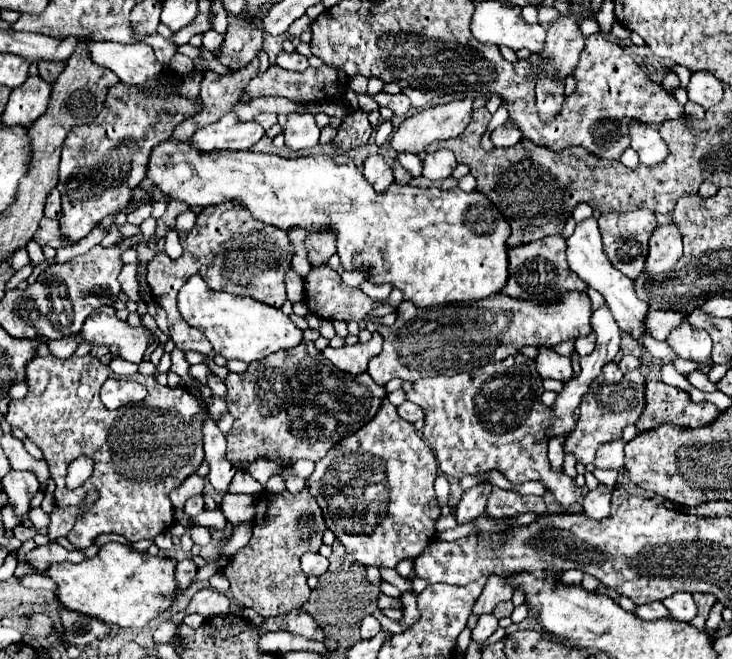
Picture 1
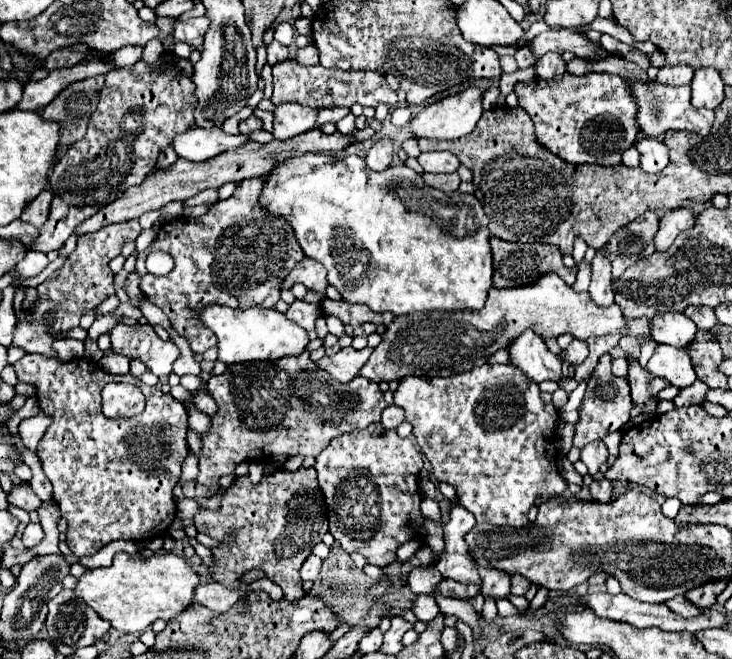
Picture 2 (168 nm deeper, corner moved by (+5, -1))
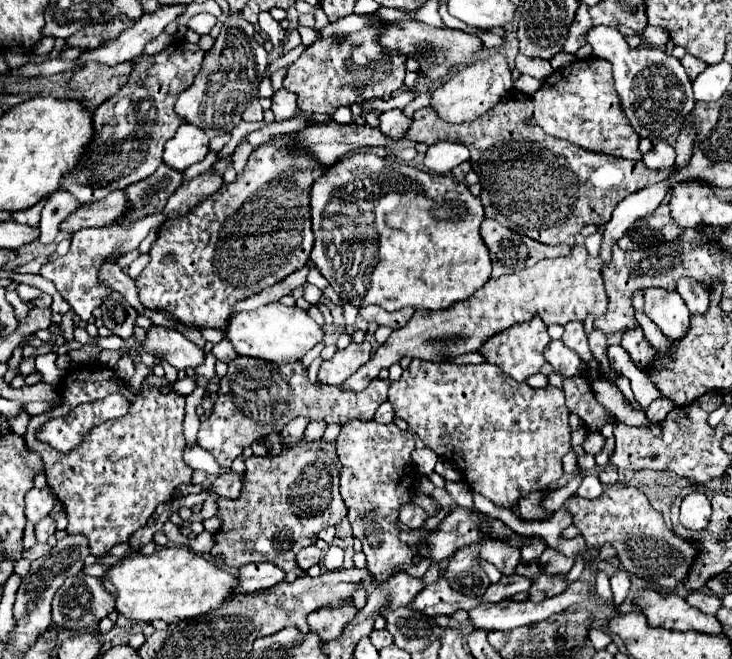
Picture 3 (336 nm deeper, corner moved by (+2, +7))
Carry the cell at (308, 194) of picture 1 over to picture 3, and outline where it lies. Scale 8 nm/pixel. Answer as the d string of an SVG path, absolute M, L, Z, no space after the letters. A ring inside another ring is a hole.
M348 154L346 158L342 158L340 162L336 162L334 166L330 166L326 170L324 176L320 176L314 186L312 186L312 232L314 232L314 248L310 254L310 262L320 270L320 274L330 282L330 286L334 288L334 292L340 296L342 302L350 302L356 308L362 306L382 306L384 310L392 312L392 310L400 310L404 306L414 306L416 310L446 310L450 308L454 302L460 300L468 300L478 288L482 288L488 280L490 280L490 256L488 256L488 248L482 242L480 236L480 222L484 220L484 208L478 196L474 196L468 186L464 186L462 182L450 178L450 176L438 176L438 174L428 174L424 170L416 170L408 164L400 164L400 162L392 162L388 158L380 158L376 154Z

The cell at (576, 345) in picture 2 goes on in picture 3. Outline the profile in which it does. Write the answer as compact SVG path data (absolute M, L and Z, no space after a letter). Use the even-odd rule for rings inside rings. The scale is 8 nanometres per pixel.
M552 340L544 352L546 356L546 362L554 368L554 372L562 374L564 378L566 376L574 376L578 366L580 366L580 358L578 354L574 354L574 350L566 348L562 344L562 340Z

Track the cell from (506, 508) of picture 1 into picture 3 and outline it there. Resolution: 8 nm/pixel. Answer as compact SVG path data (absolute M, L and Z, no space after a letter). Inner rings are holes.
M412 360L402 378L392 382L388 402L394 406L396 416L406 420L428 448L440 458L456 464L470 490L510 510L518 498L552 486L562 476L562 456L572 448L568 424L570 412L564 404L564 392L552 386L534 390L526 382L518 384L488 362L458 366L448 362L434 364L430 360Z

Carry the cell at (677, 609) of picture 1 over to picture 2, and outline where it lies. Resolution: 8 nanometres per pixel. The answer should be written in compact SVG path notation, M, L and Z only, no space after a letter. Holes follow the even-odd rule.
M675 596L675 598L667 600L667 606L669 606L673 612L677 612L679 616L685 616L685 618L701 614L701 610L695 608L695 606L685 598L685 596Z

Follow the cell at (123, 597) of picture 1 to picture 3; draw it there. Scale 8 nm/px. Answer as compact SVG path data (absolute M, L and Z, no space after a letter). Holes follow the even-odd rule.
M164 546L152 556L136 554L120 564L112 566L102 578L106 590L110 590L118 604L116 610L136 622L164 620L168 624L176 620L188 620L202 616L214 608L220 608L238 586L238 578L226 572L220 564L206 560L186 546Z

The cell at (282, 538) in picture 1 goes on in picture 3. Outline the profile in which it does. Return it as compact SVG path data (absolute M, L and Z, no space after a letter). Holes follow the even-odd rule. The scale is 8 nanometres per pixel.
M304 436L294 444L294 446L284 446L282 452L278 456L256 456L252 454L248 460L246 460L246 472L244 472L244 486L242 486L242 492L238 498L230 500L230 498L220 498L218 500L218 518L222 520L222 528L216 532L216 544L212 548L212 558L218 560L218 562L224 562L232 568L242 568L244 564L248 562L272 562L276 566L280 566L284 572L296 572L298 576L304 576L306 572L302 572L296 564L294 564L294 556L304 548L304 546L310 546L316 542L316 534L326 528L326 526L336 526L340 524L340 520L346 516L346 504L340 496L340 490L338 490L338 482L340 482L340 470L342 470L342 464L338 460L338 454L334 452L334 440L332 442L326 442L326 440L312 440L308 442Z

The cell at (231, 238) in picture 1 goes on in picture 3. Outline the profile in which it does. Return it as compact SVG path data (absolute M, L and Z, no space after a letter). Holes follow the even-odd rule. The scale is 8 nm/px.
M270 140L260 144L234 182L222 184L218 192L198 202L190 212L176 220L168 218L160 226L160 238L150 248L150 264L136 280L142 306L148 310L166 310L184 326L224 330L236 302L262 292L308 264L314 246L310 184L318 180L322 172L326 172L326 166L306 156L306 152L286 152L286 148L274 148ZM166 254L174 256L168 264L162 262Z

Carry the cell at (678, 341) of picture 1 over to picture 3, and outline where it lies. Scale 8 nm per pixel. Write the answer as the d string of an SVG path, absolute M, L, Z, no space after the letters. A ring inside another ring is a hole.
M664 288L644 290L644 312L654 312L654 324L670 340L680 340L690 328L690 312L678 292Z

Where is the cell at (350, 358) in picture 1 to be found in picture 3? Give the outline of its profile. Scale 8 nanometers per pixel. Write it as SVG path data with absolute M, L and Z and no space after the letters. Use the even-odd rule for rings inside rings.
M352 342L348 348L334 354L332 360L322 362L318 380L324 384L342 384L348 376L352 376L362 364L366 364L370 358L370 342L356 344Z

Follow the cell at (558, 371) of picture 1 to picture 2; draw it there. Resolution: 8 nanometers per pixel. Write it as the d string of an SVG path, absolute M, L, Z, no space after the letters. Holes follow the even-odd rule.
M531 330L523 332L511 346L511 364L521 368L537 384L543 380L559 382L563 374L563 362L549 352L545 342Z

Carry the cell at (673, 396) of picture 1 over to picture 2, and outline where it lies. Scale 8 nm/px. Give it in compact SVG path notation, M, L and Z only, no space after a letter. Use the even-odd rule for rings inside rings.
M639 362L629 364L629 386L631 386L631 398L641 408L641 414L645 420L651 420L657 416L657 394L669 386L667 380L651 374L649 370L641 368Z

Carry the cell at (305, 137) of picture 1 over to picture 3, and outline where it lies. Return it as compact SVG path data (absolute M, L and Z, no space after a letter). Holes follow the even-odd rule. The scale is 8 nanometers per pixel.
M280 88L278 92L274 92L270 100L272 100L272 112L274 112L278 122L290 120L298 112L296 96L292 92L288 92L286 88Z

